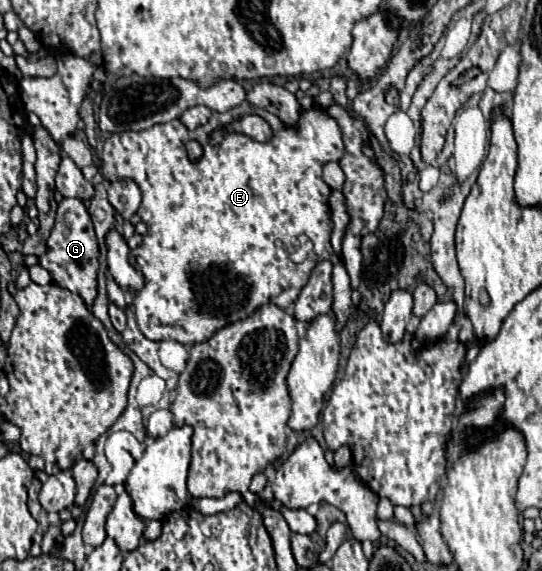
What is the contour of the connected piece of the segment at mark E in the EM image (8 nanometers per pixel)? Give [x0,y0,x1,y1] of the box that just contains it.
[100,100,344,346]

